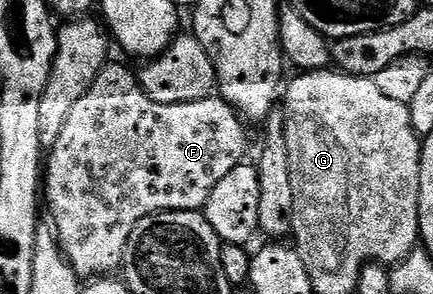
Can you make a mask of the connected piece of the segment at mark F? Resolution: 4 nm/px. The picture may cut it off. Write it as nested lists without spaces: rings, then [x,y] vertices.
[[[107,62],[98,72],[98,77],[92,82],[92,86],[72,106],[72,114],[68,114],[68,122],[64,122],[64,130],[60,130],[60,136],[54,144],[49,145],[48,155],[44,160],[44,208],[50,211],[49,219],[56,229],[58,245],[70,265],[76,270],[80,278],[106,278],[117,273],[122,266],[124,250],[128,246],[128,238],[132,238],[132,230],[136,230],[136,222],[140,218],[148,218],[157,212],[197,212],[205,209],[208,202],[208,194],[228,174],[228,170],[235,168],[237,164],[243,163],[246,152],[246,128],[238,111],[222,99],[221,95],[211,94],[203,100],[196,102],[184,102],[183,104],[161,104],[151,98],[138,82],[138,77],[132,71],[129,72],[122,64]]]

